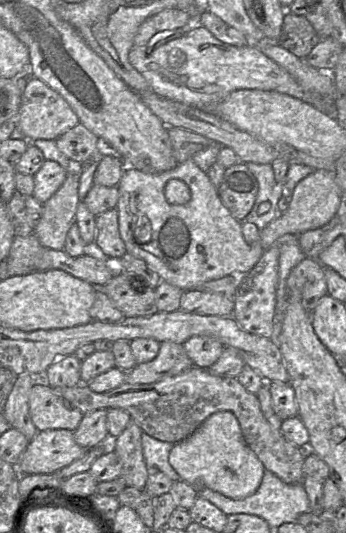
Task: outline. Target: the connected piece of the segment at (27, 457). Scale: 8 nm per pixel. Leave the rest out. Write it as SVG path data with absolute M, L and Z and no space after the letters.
M67 429L38 431L29 441L17 469L20 474L50 474L70 465L87 452Z

